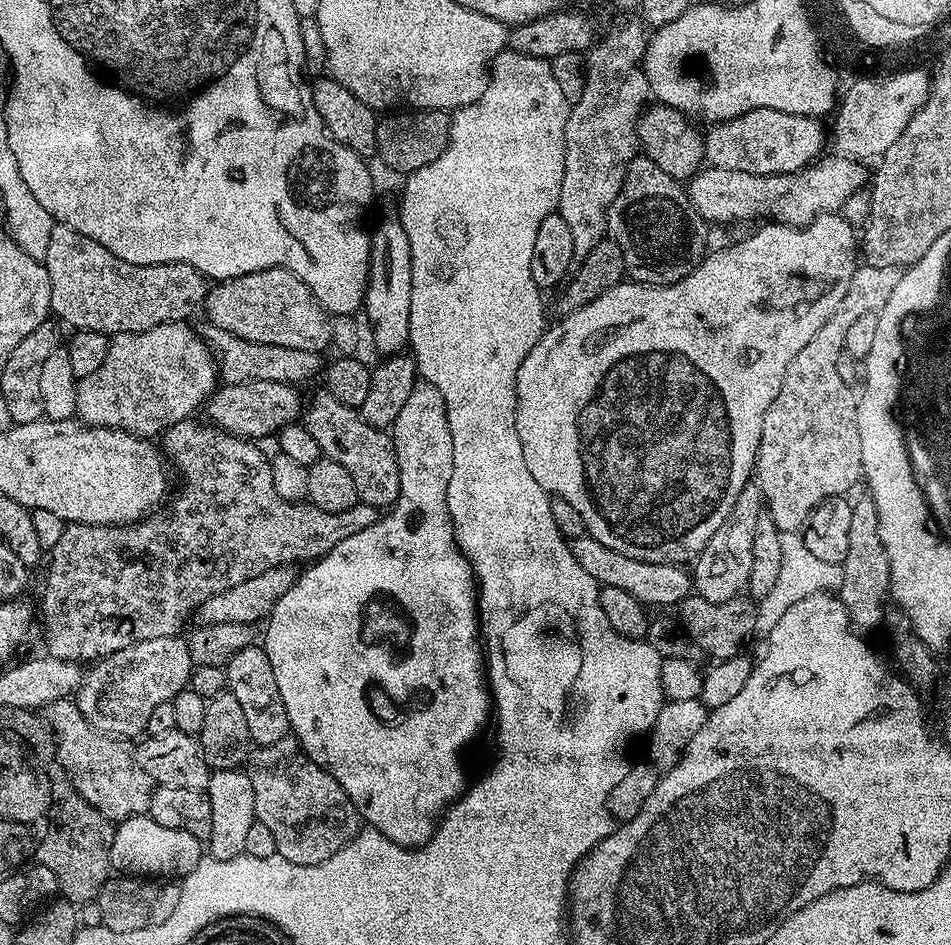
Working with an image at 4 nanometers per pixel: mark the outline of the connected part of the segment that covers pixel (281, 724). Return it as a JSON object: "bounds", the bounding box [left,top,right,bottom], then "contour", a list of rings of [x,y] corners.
{"bounds":[226,643,290,746],"contour":[[[259,643],[246,646],[230,658],[226,665],[228,674],[227,691],[238,698],[242,706],[242,714],[246,717],[246,726],[250,730],[253,745],[270,746],[290,735],[290,718],[286,714],[286,706],[282,702],[282,694],[278,694],[278,682],[274,682],[274,666],[270,666],[270,658]]]}

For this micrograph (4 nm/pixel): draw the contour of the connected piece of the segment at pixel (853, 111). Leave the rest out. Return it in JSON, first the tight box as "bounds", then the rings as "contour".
{"bounds":[830,66,930,162],"contour":[[[916,66],[895,70],[889,76],[864,76],[856,80],[848,89],[843,89],[835,109],[836,125],[830,128],[830,144],[835,155],[847,156],[861,162],[875,161],[883,156],[890,146],[894,146],[898,134],[906,130],[910,118],[928,100],[930,87],[929,73]]]}

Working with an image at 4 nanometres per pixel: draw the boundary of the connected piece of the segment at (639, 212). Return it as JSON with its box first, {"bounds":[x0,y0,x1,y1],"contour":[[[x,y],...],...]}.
{"bounds":[607,154,709,287],"contour":[[[640,154],[632,160],[622,190],[607,216],[610,238],[618,242],[627,277],[652,287],[686,278],[707,255],[709,225],[690,202],[687,189]]]}

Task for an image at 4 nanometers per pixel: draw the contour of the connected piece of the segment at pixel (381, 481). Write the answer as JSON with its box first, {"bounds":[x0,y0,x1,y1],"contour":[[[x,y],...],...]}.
{"bounds":[302,394,400,510],"contour":[[[329,394],[316,396],[312,401],[307,401],[306,411],[302,416],[304,427],[314,434],[314,439],[318,441],[321,453],[327,459],[339,462],[350,474],[354,482],[354,487],[358,489],[358,501],[362,504],[374,506],[377,510],[387,510],[395,504],[398,494],[400,493],[400,475],[398,474],[398,458],[394,454],[392,437],[383,428],[370,426],[361,418],[359,411],[350,406],[343,405]]]}

